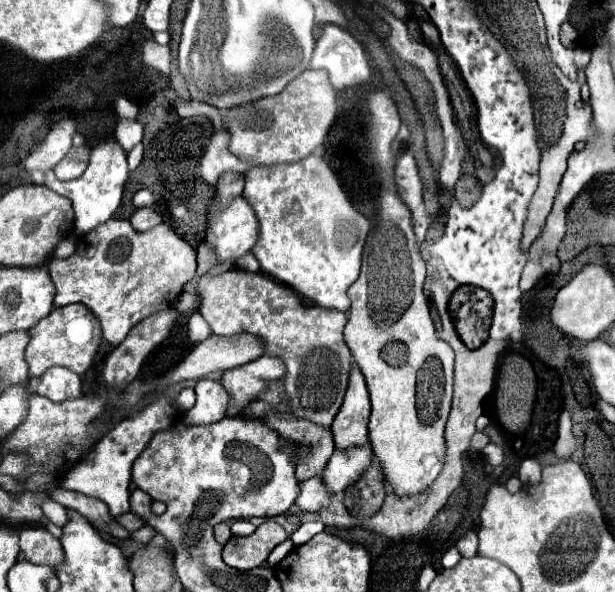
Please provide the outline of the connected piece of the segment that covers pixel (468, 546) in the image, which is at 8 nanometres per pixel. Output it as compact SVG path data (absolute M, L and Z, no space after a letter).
M466 531L466 533L456 541L456 549L460 551L462 557L474 557L476 551L478 551L476 531Z

